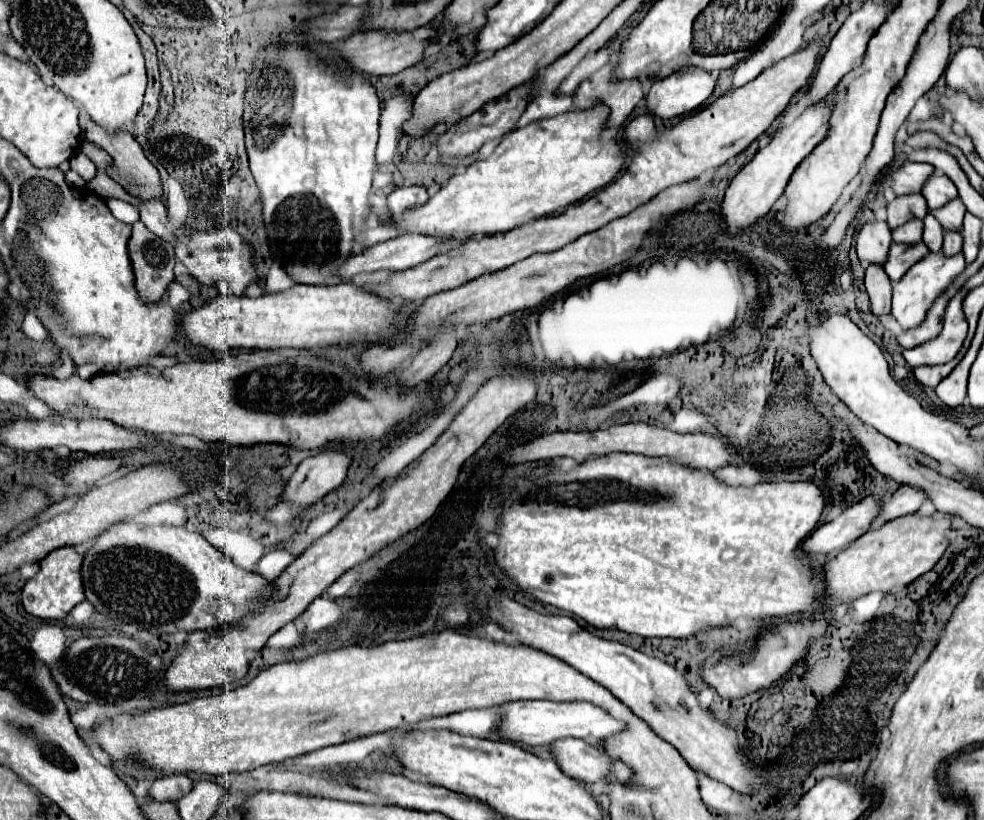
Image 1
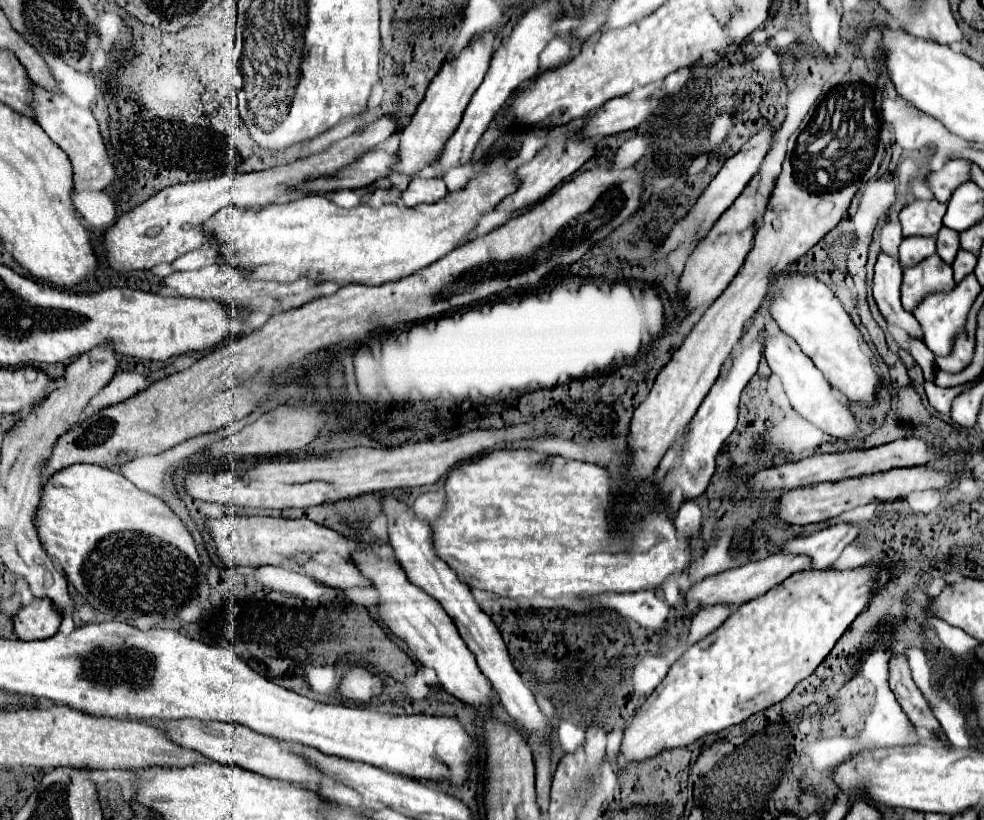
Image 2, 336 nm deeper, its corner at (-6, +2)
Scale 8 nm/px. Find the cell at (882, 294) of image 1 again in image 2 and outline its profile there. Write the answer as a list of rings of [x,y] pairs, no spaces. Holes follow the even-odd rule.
[[[910,337],[908,343],[910,343],[908,353],[910,353],[910,355],[914,357],[914,361],[922,367],[922,371],[924,371],[924,379],[932,381],[932,371],[934,371],[934,353],[928,351],[928,347],[926,347],[920,339]]]

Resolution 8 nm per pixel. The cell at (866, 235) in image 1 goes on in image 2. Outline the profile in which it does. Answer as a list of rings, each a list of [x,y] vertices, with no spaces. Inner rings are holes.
[[[880,253],[876,261],[874,287],[872,287],[878,309],[886,321],[892,321],[900,329],[904,329],[908,335],[922,339],[920,323],[914,319],[912,313],[904,311],[900,303],[900,283],[902,283],[902,267],[898,257]]]

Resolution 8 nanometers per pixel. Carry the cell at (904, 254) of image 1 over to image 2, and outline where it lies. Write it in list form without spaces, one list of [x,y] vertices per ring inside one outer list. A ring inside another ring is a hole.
[[[930,255],[914,267],[904,267],[902,307],[912,311],[924,295],[932,291],[948,291],[952,287],[952,267],[944,263],[940,255]]]

